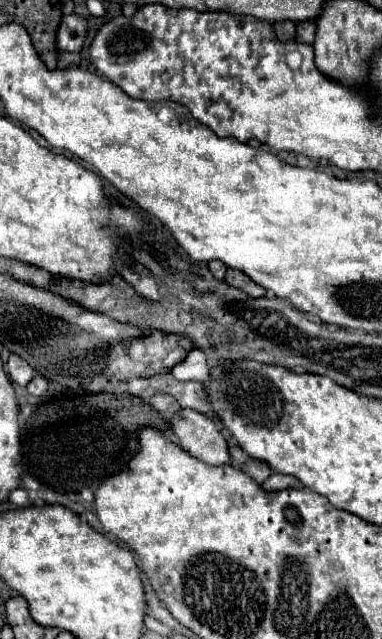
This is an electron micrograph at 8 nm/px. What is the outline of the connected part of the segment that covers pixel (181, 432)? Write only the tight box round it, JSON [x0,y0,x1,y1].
[171,408,233,466]

